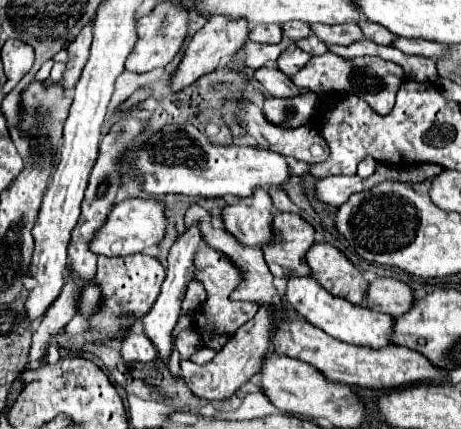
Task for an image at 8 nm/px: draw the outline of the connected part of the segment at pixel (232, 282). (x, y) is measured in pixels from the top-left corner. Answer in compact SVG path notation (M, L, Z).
M200 245L194 255L194 279L202 283L206 291L206 301L198 313L198 321L202 321L202 325L218 325L222 333L234 335L238 327L242 327L246 321L250 321L256 315L258 309L254 309L254 305L230 299L230 293L238 285L238 269L234 269L234 265L230 265L230 261L222 257L222 253L208 249L208 245Z

